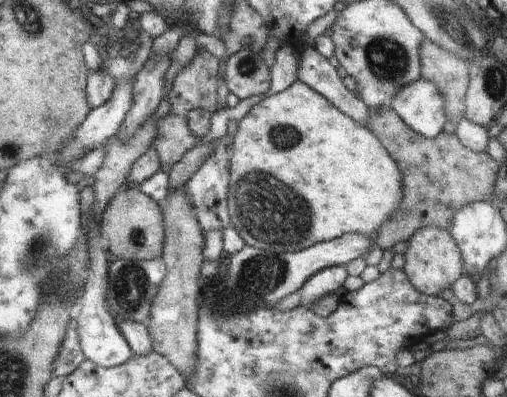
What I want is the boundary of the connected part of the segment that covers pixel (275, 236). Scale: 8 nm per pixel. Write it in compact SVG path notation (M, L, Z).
M279 83L276 94L254 105L237 122L234 143L229 148L231 178L227 208L233 228L246 246L269 248L280 254L297 252L346 234L374 237L382 222L397 211L402 178L393 157L366 126L342 113L306 84Z

